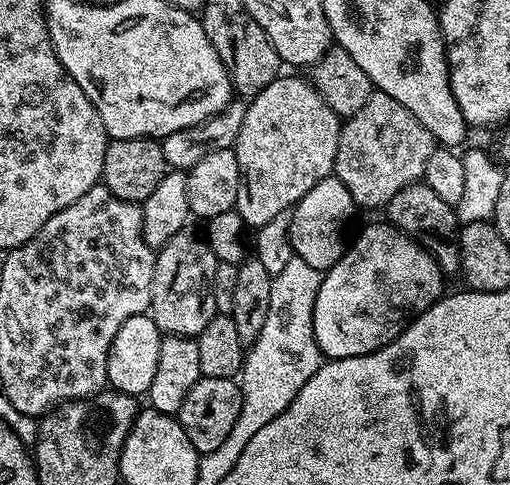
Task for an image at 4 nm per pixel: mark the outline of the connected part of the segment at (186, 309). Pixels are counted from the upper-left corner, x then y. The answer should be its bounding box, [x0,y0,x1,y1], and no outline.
[147,231,218,337]

